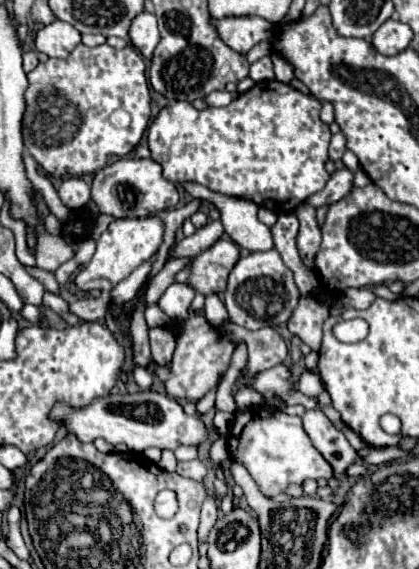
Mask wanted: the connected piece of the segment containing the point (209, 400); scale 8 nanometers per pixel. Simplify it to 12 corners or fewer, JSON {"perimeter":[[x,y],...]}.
{"perimeter":[[218,386],[198,401],[196,408],[204,414],[215,405]]}

